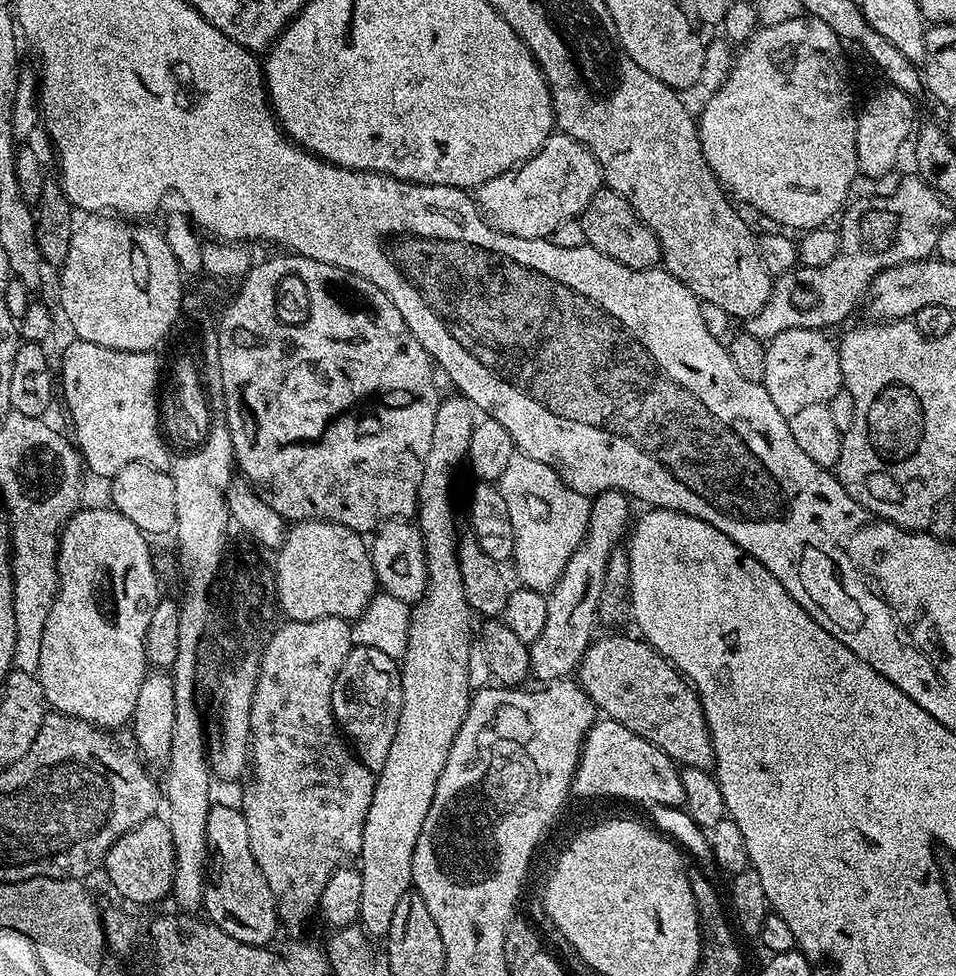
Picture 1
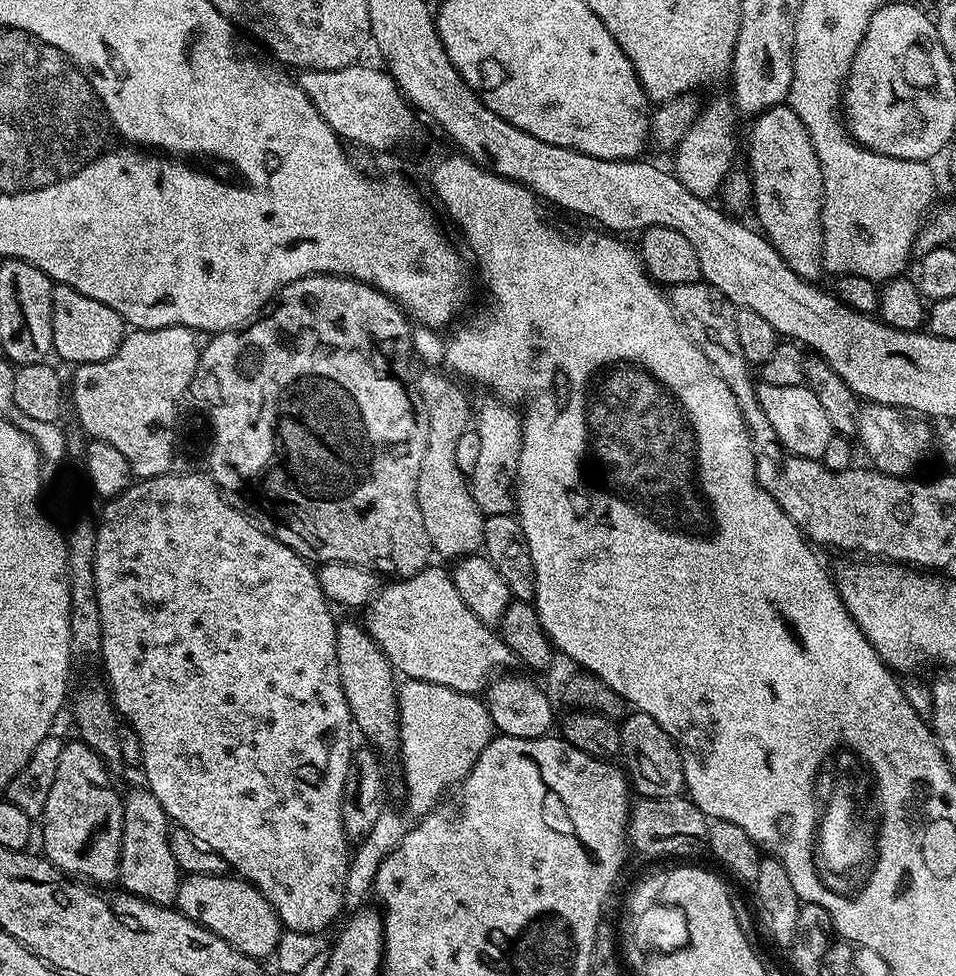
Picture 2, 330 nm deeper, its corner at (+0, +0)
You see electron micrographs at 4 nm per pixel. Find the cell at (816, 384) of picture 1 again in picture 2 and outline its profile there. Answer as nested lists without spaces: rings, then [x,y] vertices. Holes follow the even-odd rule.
[[[864,402],[859,405],[856,413],[855,435],[860,436],[860,444],[868,455],[867,463],[875,471],[885,472],[888,476],[911,477],[912,472],[928,456],[928,451],[934,448],[934,432],[927,428],[920,418],[907,420],[905,413],[889,404],[874,404]]]

